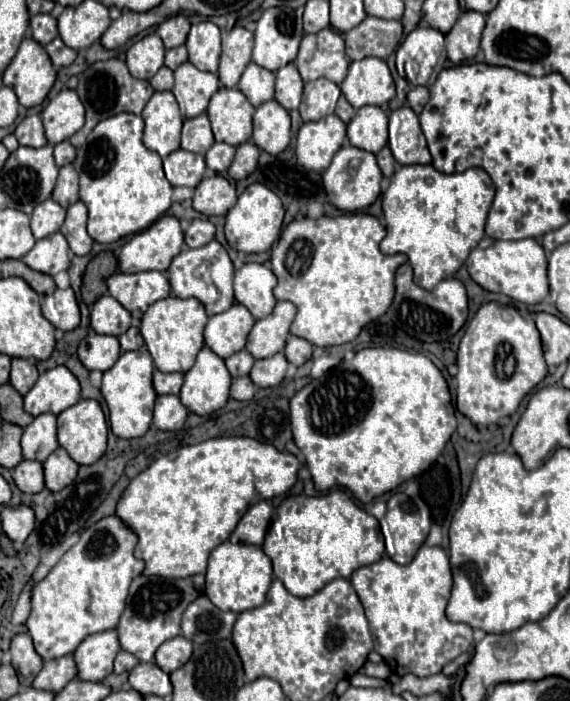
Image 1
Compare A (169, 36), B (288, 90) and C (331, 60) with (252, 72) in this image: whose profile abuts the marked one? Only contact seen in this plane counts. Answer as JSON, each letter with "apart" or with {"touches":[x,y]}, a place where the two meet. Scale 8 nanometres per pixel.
{"A":"apart","B":{"touches":[274,85]},"C":"apart"}

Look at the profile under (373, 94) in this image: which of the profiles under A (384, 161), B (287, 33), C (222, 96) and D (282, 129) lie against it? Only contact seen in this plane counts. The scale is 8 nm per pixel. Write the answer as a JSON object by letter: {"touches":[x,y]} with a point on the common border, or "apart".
{"A":"apart","B":"apart","C":"apart","D":"apart"}

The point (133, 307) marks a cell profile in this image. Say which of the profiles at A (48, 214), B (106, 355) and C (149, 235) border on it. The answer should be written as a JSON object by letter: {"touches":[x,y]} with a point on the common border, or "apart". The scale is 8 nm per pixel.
{"A":"apart","B":"apart","C":{"touches":[142,271]}}

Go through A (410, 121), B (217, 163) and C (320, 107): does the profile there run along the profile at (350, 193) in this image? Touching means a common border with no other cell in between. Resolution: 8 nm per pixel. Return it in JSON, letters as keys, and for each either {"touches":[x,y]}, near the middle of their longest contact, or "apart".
{"A":"apart","B":"apart","C":"apart"}

